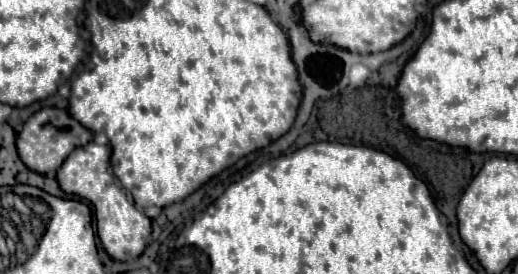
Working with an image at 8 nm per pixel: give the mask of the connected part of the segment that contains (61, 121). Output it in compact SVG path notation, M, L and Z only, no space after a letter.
M45 107L31 115L27 123L23 125L23 131L17 135L17 151L21 161L35 173L55 177L57 169L61 163L67 159L67 155L81 147L87 145L93 139L93 133L87 131L79 121L75 121L67 111L55 109L55 107Z

